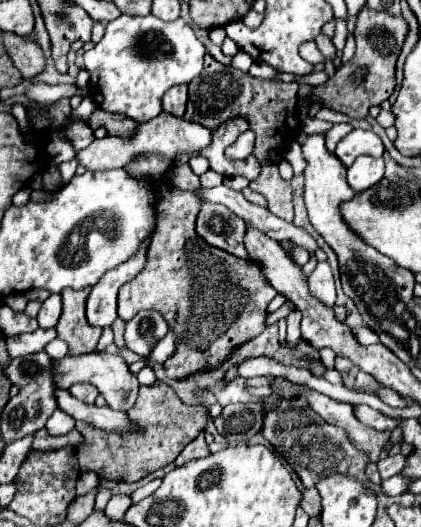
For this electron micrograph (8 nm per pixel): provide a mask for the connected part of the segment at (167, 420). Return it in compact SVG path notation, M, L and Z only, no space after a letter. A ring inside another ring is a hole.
M158 381L152 387L142 385L138 401L128 411L128 415L130 419L138 419L138 423L142 423L142 433L116 435L110 431L90 427L82 421L76 423L76 429L86 437L86 443L78 447L78 463L82 471L94 471L104 479L138 481L144 475L172 463L182 453L182 449L206 429L208 423L206 407L182 403L174 389L162 381Z

